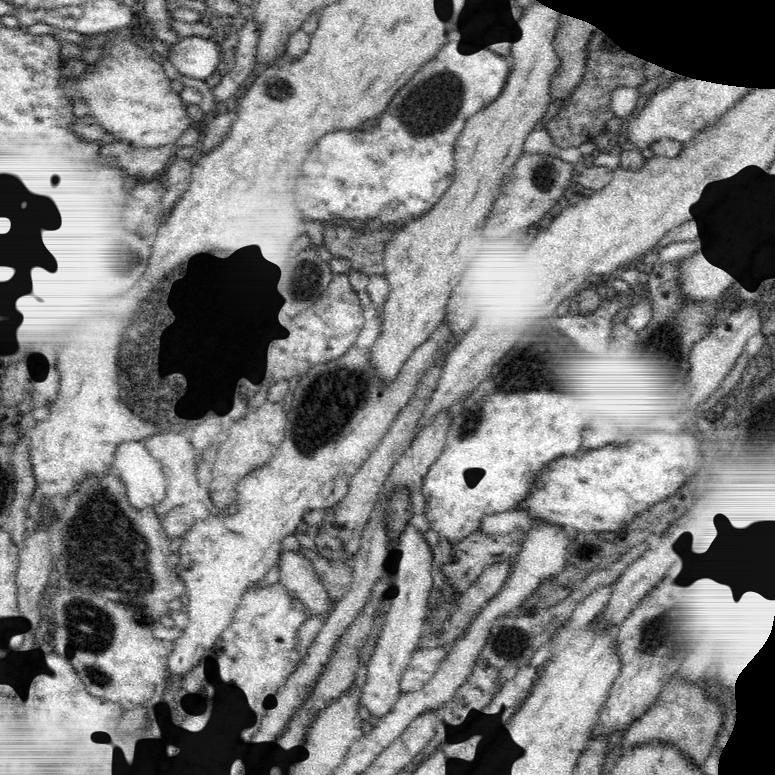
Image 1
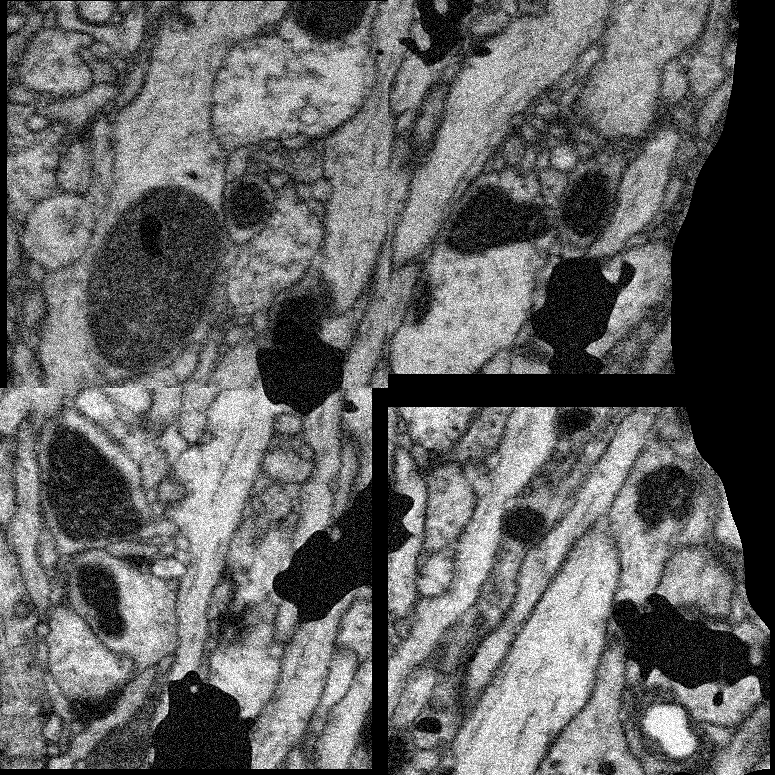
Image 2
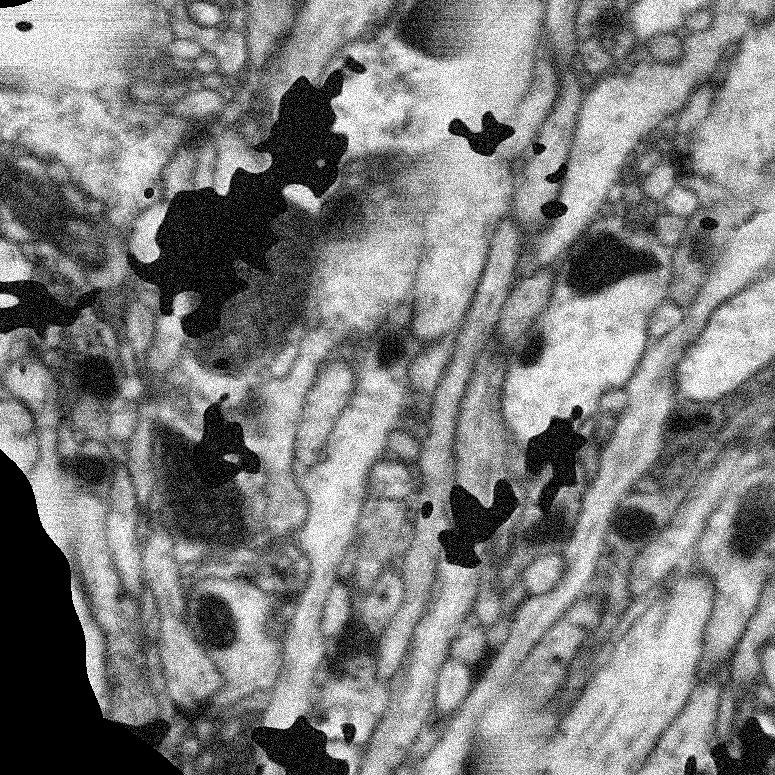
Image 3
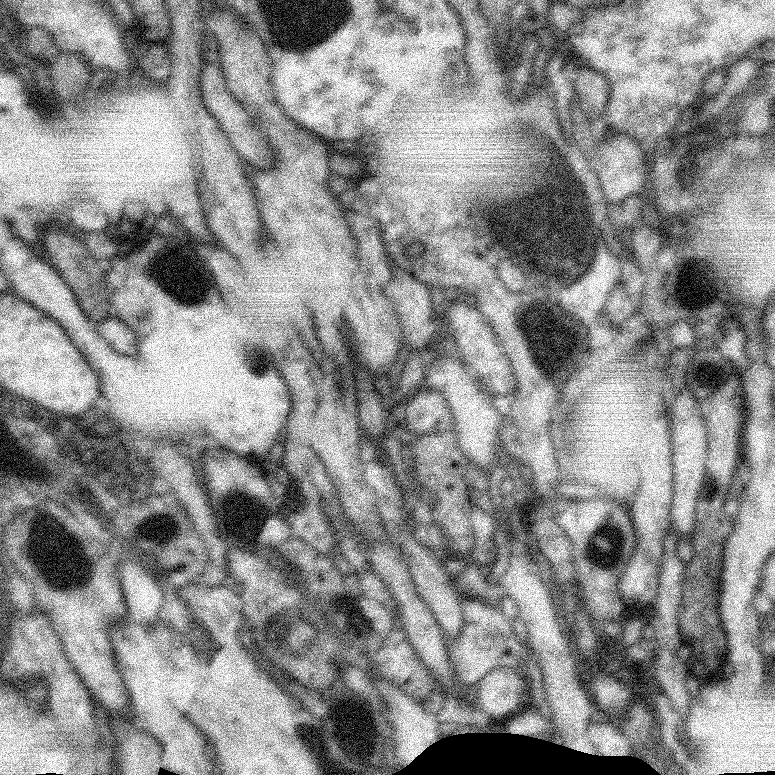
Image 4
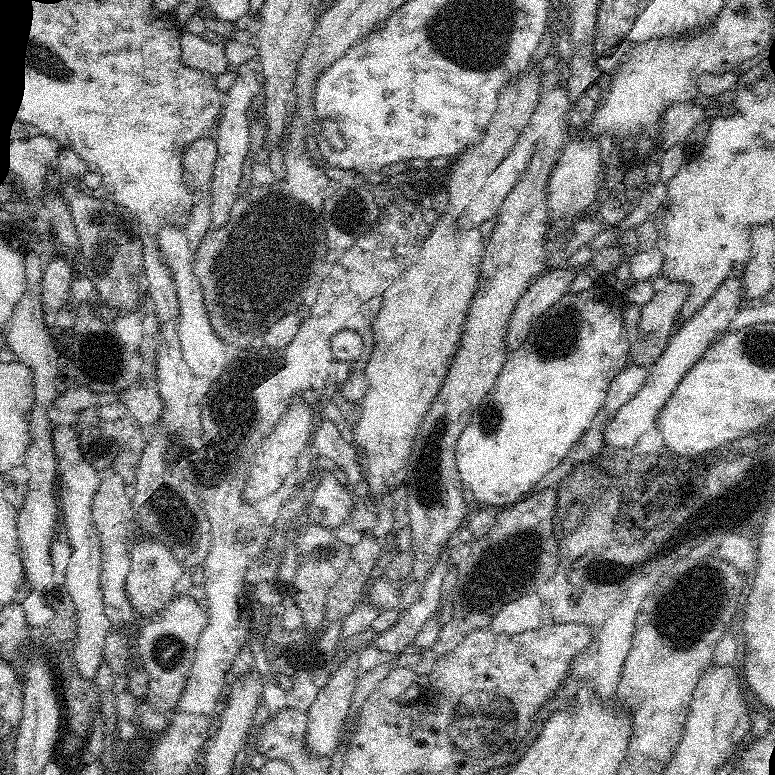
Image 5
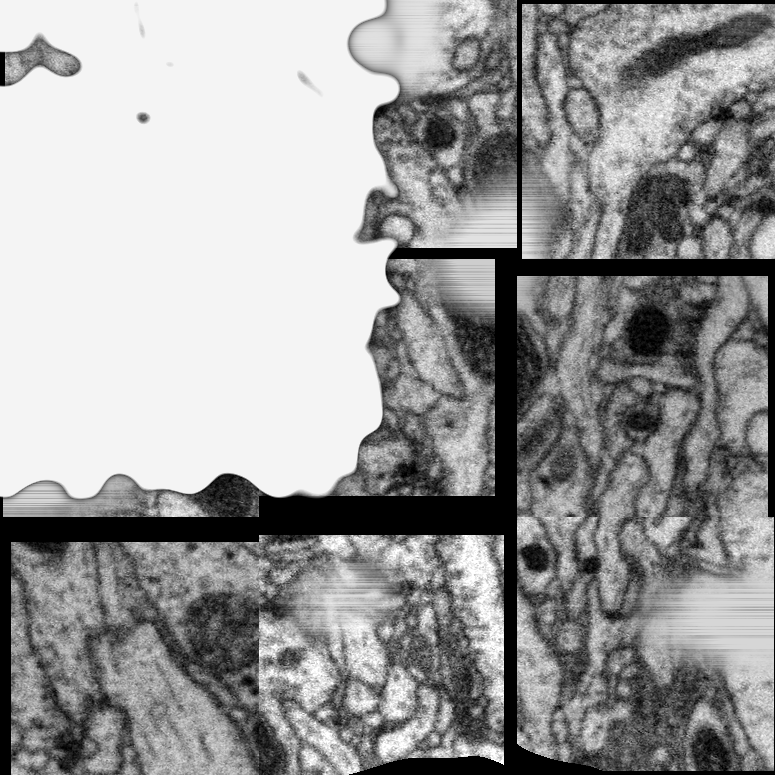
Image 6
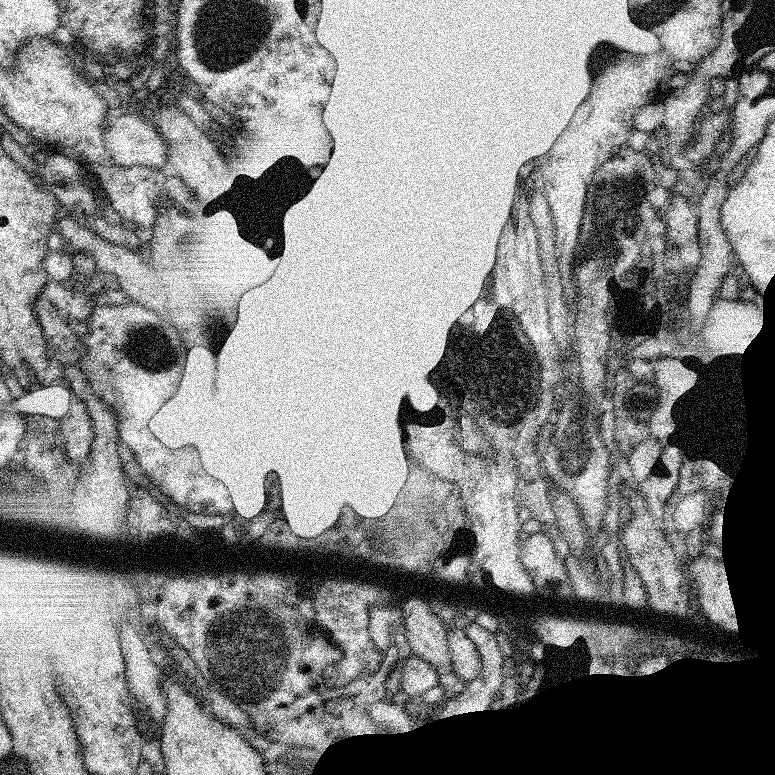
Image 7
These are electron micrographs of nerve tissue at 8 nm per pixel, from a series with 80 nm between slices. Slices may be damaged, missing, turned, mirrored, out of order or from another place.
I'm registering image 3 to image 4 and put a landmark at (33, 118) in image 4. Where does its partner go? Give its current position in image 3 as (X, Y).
(721, 100)

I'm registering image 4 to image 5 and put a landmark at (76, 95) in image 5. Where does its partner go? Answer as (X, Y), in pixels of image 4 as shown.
(708, 20)

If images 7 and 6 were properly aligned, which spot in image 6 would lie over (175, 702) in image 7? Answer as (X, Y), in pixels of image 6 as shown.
(150, 666)

